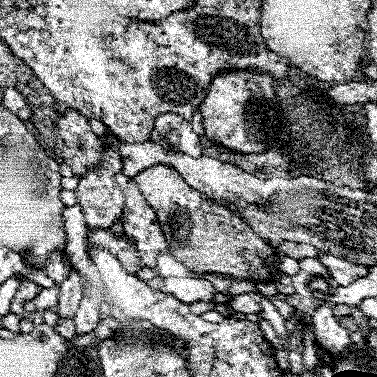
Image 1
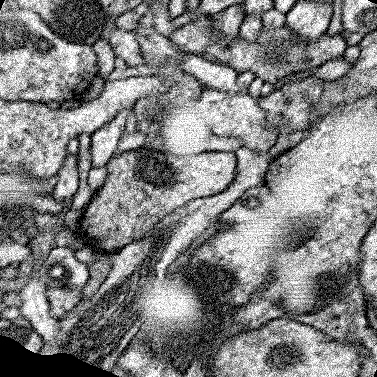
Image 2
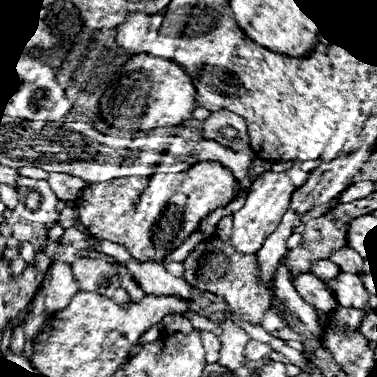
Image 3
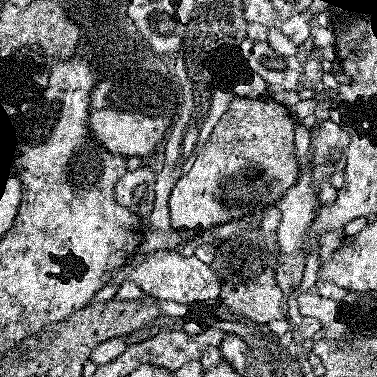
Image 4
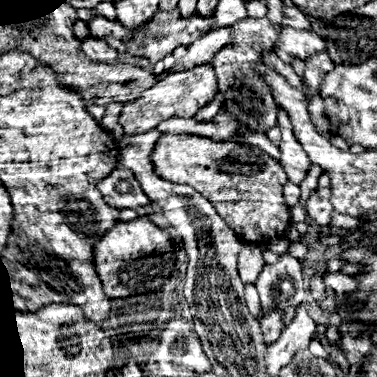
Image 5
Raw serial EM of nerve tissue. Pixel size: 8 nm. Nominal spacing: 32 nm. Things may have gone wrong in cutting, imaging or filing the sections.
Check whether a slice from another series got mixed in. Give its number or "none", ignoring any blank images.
none

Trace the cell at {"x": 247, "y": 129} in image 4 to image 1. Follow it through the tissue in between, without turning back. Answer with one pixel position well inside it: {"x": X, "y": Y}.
{"x": 204, "y": 238}

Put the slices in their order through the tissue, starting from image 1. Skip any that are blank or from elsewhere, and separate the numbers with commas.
1, 2, 5, 3, 4

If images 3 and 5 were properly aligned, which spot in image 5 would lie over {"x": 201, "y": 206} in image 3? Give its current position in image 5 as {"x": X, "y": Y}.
{"x": 205, "y": 149}

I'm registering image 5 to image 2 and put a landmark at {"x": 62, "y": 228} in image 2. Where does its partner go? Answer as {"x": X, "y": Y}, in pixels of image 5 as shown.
{"x": 302, "y": 240}

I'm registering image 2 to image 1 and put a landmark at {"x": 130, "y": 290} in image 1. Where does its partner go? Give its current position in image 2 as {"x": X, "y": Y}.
{"x": 125, "y": 95}

